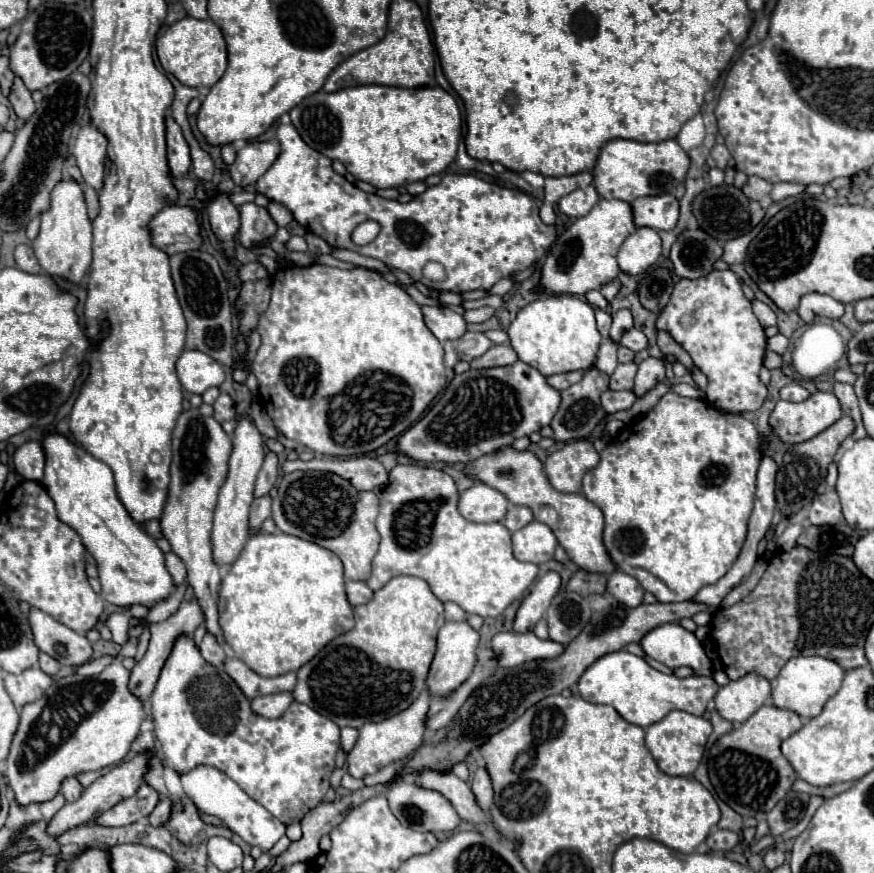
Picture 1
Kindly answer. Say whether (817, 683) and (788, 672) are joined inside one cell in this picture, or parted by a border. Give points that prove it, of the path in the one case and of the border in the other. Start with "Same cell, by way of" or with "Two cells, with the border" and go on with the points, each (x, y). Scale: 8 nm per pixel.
Same cell, by way of (803, 677)

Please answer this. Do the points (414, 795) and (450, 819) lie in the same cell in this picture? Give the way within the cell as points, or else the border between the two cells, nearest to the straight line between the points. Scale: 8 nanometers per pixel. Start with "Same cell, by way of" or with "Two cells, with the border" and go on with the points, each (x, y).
Same cell, by way of (432, 808)

